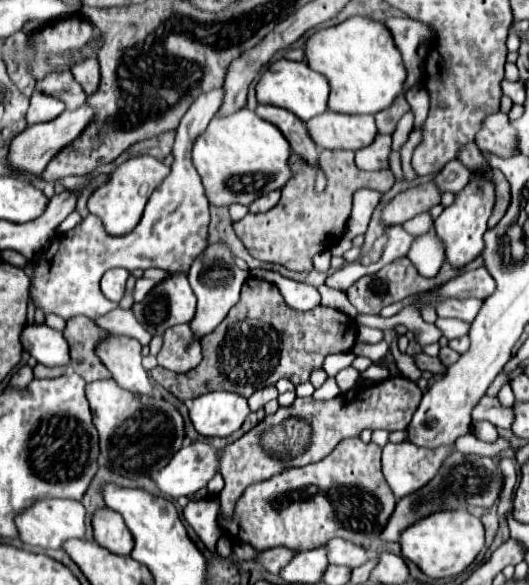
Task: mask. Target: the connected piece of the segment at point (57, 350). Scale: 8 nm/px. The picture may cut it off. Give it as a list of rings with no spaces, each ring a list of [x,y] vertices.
[[[26,324],[20,342],[24,350],[44,366],[66,366],[70,362],[68,344],[62,332],[46,324]]]

